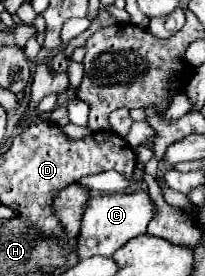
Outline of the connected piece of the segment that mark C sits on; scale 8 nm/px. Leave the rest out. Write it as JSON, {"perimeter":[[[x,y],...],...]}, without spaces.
{"perimeter":[[[146,190],[134,192],[134,194],[120,192],[120,194],[92,196],[90,204],[86,206],[86,212],[82,216],[78,254],[82,258],[90,258],[96,254],[112,256],[118,248],[122,248],[132,238],[146,234],[146,226],[150,224],[152,216],[154,216],[154,202]]]}

